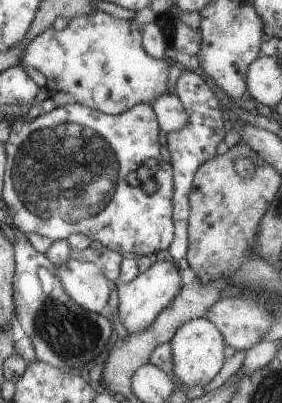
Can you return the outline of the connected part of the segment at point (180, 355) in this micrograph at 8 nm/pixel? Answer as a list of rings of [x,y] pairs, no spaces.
[[[194,318],[181,325],[169,339],[171,358],[173,361],[174,379],[186,387],[211,387],[210,380],[220,371],[226,360],[222,354],[225,343],[222,334],[211,321],[206,318]]]

